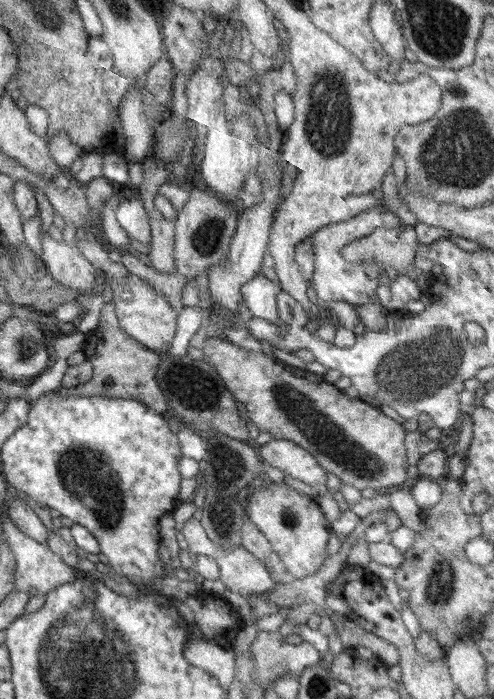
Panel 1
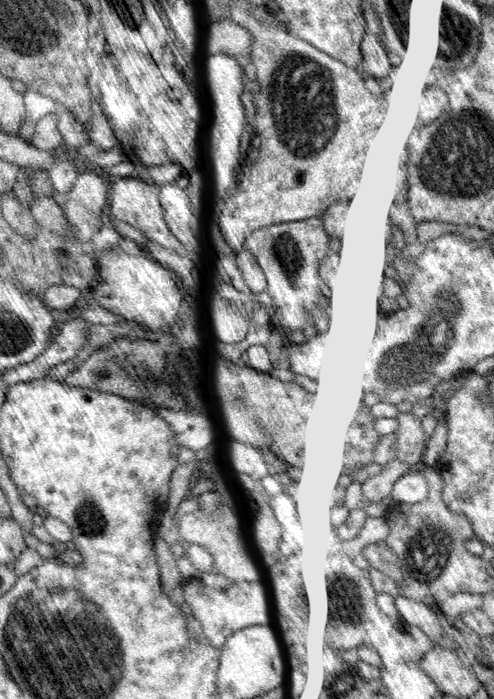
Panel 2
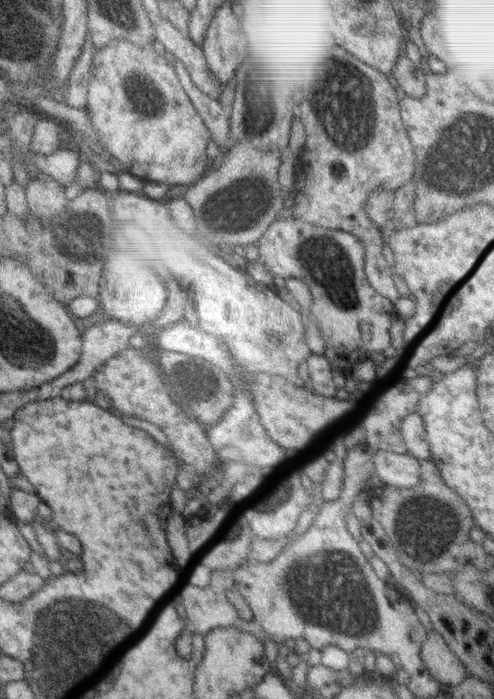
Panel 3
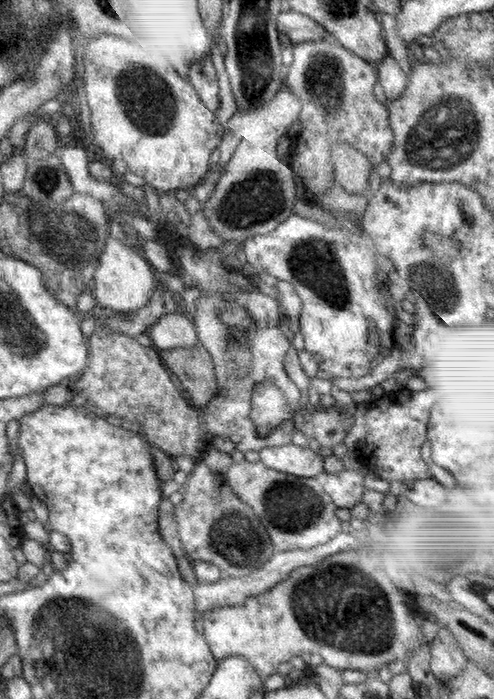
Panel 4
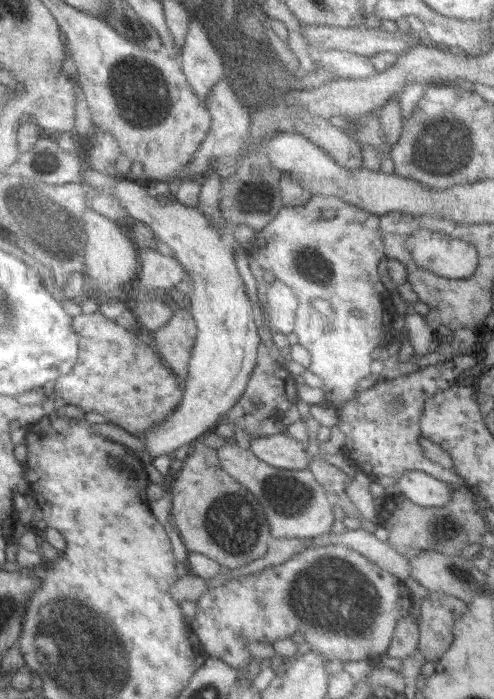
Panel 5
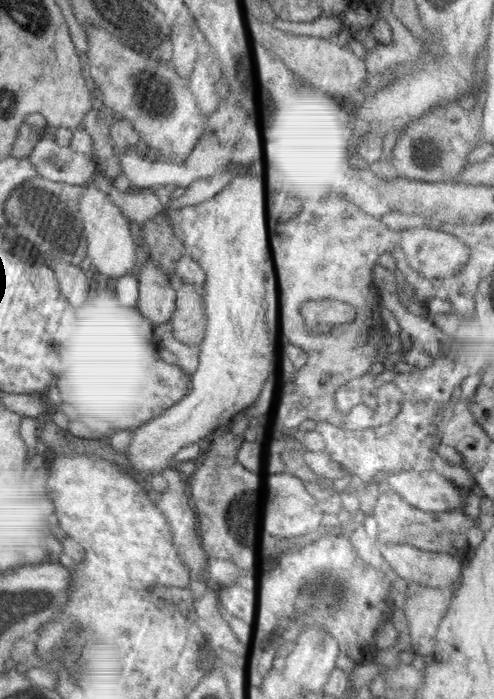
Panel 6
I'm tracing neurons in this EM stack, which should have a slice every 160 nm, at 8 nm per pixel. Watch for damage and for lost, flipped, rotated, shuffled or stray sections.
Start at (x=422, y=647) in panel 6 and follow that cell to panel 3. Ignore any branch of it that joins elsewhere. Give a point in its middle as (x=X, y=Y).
(x=449, y=671)

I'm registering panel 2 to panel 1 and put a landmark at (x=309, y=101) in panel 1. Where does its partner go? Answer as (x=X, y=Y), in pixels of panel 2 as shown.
(x=282, y=108)

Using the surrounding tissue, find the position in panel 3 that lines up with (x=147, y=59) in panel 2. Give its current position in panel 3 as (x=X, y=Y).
(x=151, y=68)

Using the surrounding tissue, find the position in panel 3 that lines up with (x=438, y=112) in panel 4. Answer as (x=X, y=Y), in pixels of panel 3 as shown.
(x=456, y=130)

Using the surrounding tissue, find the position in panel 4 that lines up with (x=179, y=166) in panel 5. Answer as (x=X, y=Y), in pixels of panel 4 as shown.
(x=186, y=174)

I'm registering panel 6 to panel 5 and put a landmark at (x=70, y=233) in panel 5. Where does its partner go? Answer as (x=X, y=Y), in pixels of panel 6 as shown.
(x=80, y=233)

